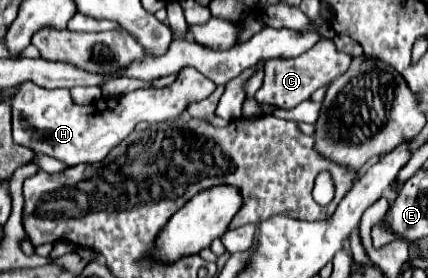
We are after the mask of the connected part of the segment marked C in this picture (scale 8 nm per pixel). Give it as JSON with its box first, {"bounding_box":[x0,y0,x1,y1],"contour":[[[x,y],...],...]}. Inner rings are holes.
{"bounding_box":[254,39,352,109],"contour":[[[320,39],[312,49],[308,49],[306,53],[302,53],[294,59],[268,59],[264,83],[258,89],[254,99],[258,103],[270,103],[280,109],[292,109],[298,103],[306,101],[316,89],[326,87],[332,79],[342,75],[348,69],[350,61],[352,59],[346,53],[336,51],[336,47],[332,45],[330,39]]]}

